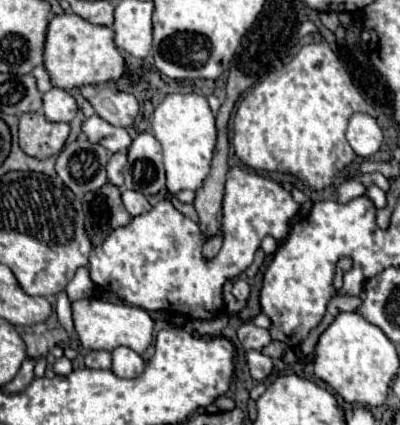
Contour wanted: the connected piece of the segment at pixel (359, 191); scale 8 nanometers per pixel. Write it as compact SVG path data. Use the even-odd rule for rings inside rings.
M355 177L355 179L351 179L351 181L347 181L347 183L341 183L339 187L335 187L335 193L337 193L337 199L339 199L341 203L347 203L349 199L363 195L365 189L367 189L367 187L361 183L361 179Z

